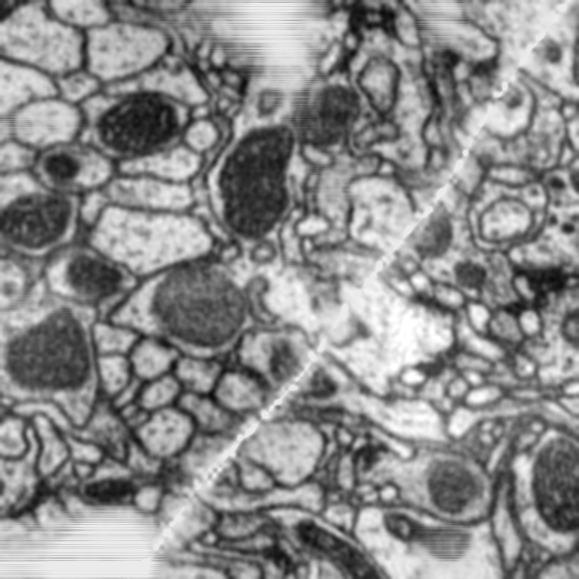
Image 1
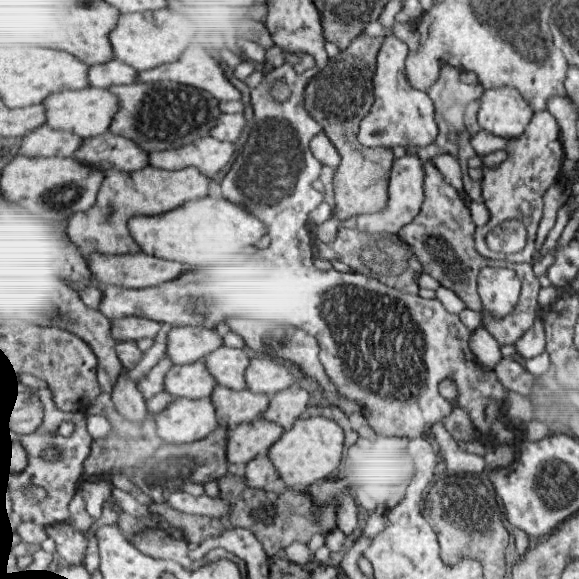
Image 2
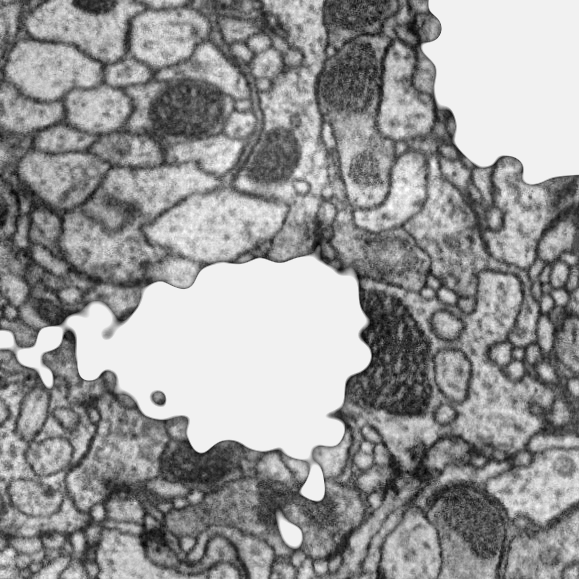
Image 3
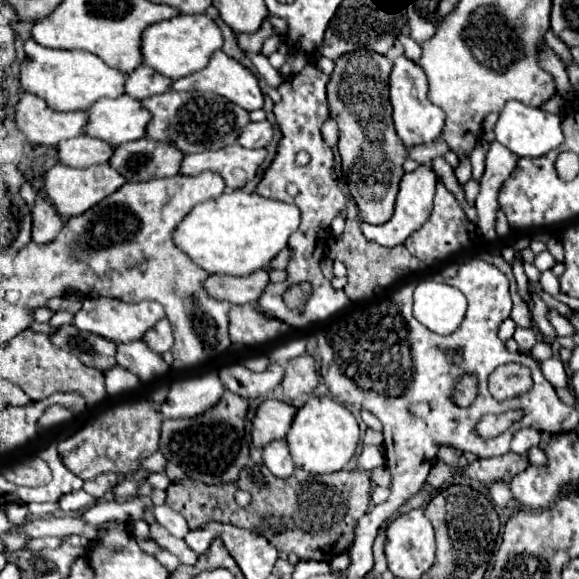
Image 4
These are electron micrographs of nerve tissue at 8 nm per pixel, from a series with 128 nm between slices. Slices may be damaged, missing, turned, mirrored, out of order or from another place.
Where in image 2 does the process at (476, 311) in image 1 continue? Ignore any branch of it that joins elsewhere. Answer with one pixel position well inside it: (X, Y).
(452, 303)

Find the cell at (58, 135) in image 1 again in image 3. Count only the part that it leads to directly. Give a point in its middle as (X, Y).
(105, 110)

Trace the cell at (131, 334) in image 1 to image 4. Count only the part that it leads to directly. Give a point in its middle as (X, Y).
(161, 337)

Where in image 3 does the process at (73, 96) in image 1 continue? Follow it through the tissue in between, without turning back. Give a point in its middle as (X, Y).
(129, 72)

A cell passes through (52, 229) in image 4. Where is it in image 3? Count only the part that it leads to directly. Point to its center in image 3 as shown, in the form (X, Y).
(45, 225)

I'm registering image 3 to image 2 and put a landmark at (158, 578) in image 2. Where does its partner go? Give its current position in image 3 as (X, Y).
(158, 578)

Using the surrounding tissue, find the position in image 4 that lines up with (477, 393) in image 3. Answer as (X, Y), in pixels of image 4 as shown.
(470, 376)

